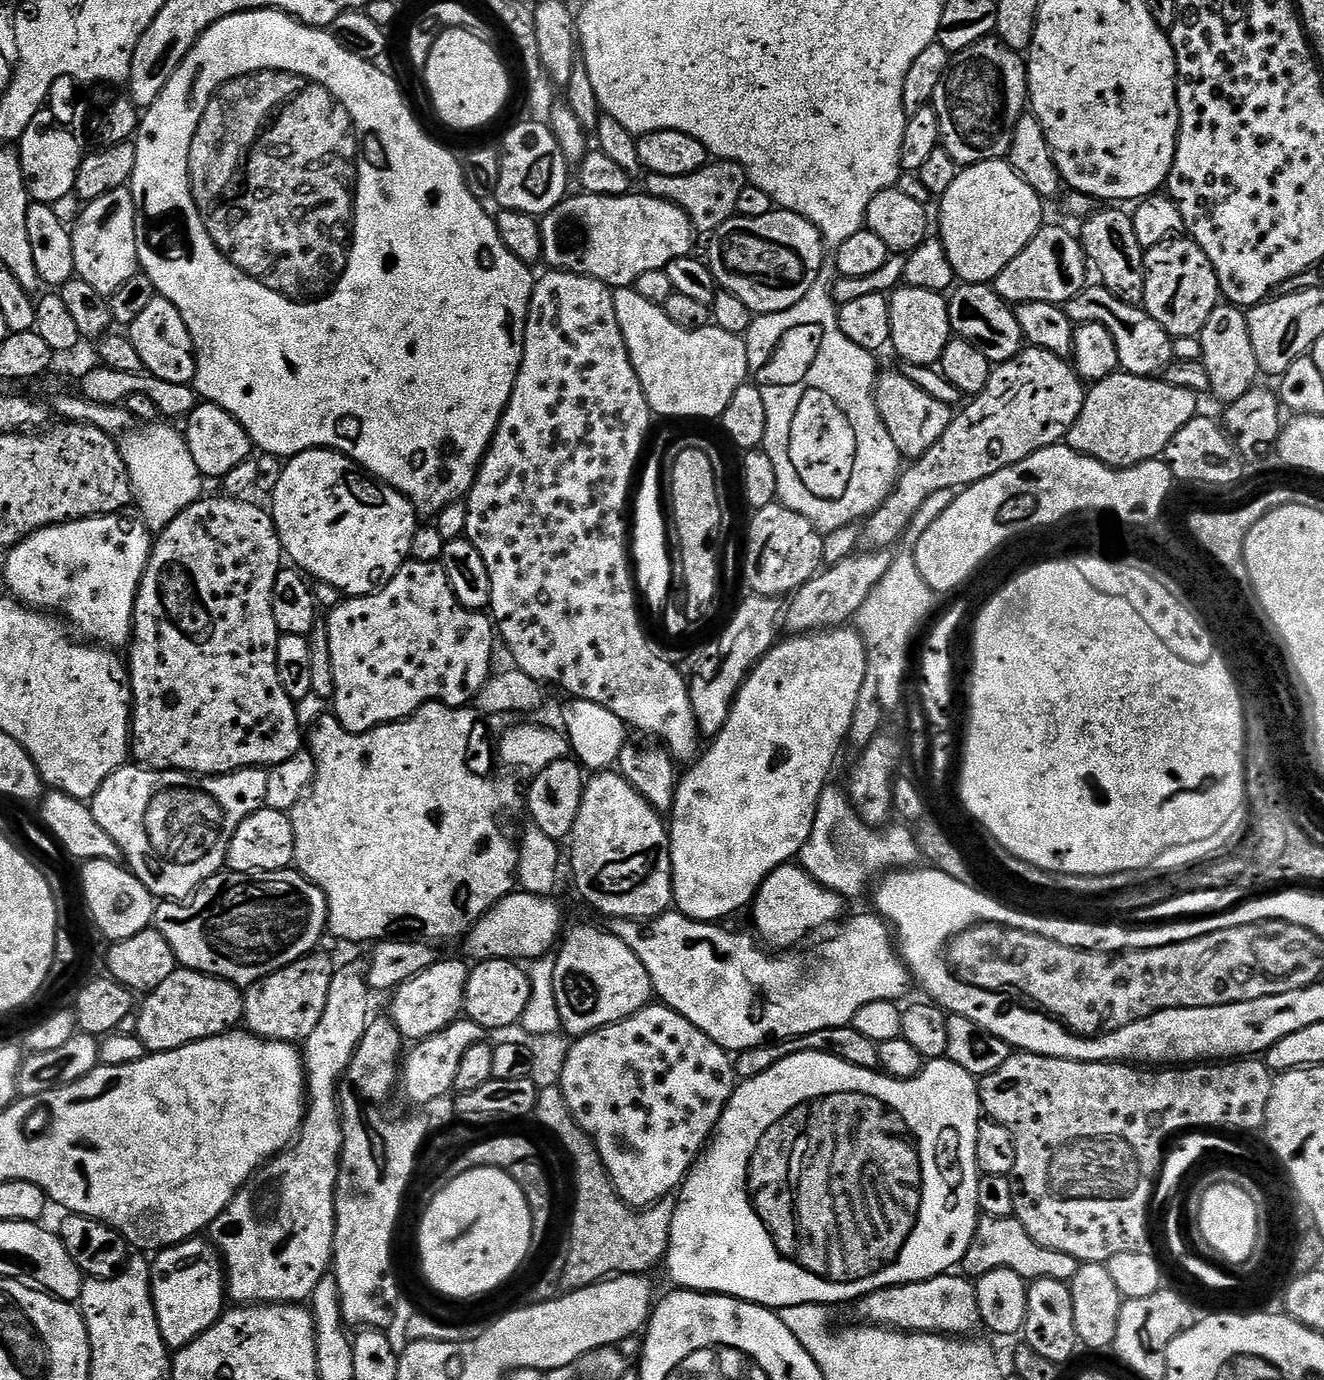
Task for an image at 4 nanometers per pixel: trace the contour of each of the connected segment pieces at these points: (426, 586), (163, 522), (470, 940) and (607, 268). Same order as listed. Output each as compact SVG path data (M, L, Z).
M409 559L407 564L400 567L398 574L394 574L392 581L380 591L372 593L371 596L353 596L341 599L340 605L331 609L327 616L330 654L334 670L334 694L330 704L331 707L336 707L334 715L347 732L369 732L371 728L377 728L380 724L392 724L395 720L405 720L408 716L413 716L423 704L439 702L448 704L451 708L463 708L471 705L479 697L483 688L487 686L489 677L493 675L492 651L495 650L496 644L498 648L498 633L493 621L483 611L472 612L460 605L446 578L446 570L438 562L423 564L417 560Z
M152 422L147 426L133 427L123 433L118 440L120 453L126 462L126 470L130 474L135 507L140 507L139 515L149 529L156 534L163 532L167 524L174 522L174 518L178 518L182 510L186 510L194 501L201 499L205 491L204 484L206 484L205 477L200 475L198 466L194 466L194 457L190 455L183 435L177 429L175 432L174 429L160 423L164 422Z
M523 890L511 892L503 900L499 900L472 927L466 937L469 954L476 956L477 961L489 958L515 961L519 958L521 961L525 960L524 962L531 962L539 956L549 955L561 939L560 923L564 920L559 906L554 901L555 899L547 896L535 896Z
M569 195L540 220L543 263L558 272L577 272L600 280L615 290L631 288L642 274L665 270L670 262L693 255L694 229L688 215L665 200L636 195Z

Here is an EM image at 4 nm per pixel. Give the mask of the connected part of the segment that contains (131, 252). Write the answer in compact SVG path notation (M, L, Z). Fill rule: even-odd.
M131 187L110 190L110 194L102 194L102 198L87 201L71 234L76 276L90 282L98 294L112 296L122 282L128 281L138 271L136 207Z

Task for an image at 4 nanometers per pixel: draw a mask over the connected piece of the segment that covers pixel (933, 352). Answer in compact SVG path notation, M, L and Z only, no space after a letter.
M901 286L891 293L888 309L892 331L890 348L901 356L899 359L905 364L939 365L942 350L946 350L954 336L947 299L939 292Z

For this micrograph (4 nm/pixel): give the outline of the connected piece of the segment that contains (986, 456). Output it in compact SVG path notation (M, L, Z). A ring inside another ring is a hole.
M1028 346L1005 364L995 365L990 374L990 382L986 382L984 389L967 401L968 405L965 403L959 409L961 412L957 411L953 415L942 438L938 438L938 442L934 442L926 454L915 457L909 463L912 464L909 468L907 465L901 471L896 487L884 499L882 506L875 508L863 523L857 549L884 550L892 546L888 544L898 543L900 535L909 529L912 516L924 505L926 498L930 498L930 494L936 494L938 490L963 490L969 484L977 484L982 478L990 478L990 474L998 474L998 470L1030 458L1030 454L1038 450L1061 443L1082 410L1085 391L1085 381L1081 380L1075 367L1065 357L1050 354L1050 350Z

